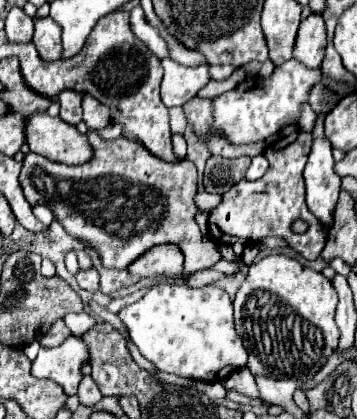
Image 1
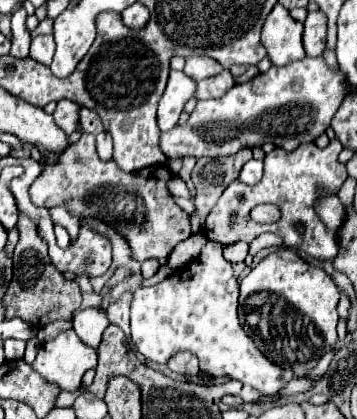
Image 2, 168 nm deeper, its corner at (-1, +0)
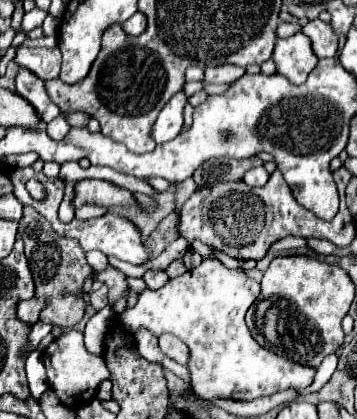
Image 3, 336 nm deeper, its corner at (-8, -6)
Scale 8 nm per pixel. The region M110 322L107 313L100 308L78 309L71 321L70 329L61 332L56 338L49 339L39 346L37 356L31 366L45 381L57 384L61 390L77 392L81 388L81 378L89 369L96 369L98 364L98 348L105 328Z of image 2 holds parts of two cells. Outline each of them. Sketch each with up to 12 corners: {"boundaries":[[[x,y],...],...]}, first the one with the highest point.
{"boundaries":[[[101,307],[78,309],[77,336],[95,349],[109,324]],[[71,326],[42,343],[31,366],[73,393],[98,352]]]}

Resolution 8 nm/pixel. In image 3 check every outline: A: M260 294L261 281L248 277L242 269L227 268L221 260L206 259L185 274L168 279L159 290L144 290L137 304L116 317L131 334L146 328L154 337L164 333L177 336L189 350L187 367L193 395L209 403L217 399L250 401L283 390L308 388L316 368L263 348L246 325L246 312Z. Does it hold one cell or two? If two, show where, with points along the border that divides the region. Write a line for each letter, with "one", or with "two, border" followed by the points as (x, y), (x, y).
A: one

